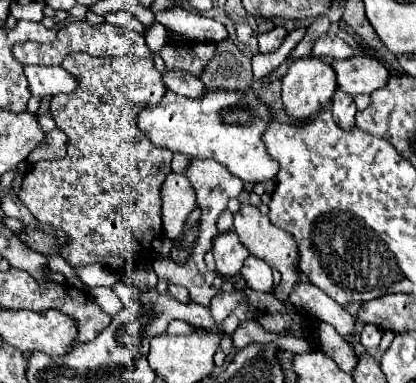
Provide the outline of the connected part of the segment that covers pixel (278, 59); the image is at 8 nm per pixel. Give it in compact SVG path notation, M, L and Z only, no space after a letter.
M294 29L294 31L288 33L284 43L276 51L272 51L272 53L256 53L250 59L252 61L253 81L272 73L272 71L276 71L286 61L286 57L296 47L296 43L304 37L304 33L306 33L306 29Z

